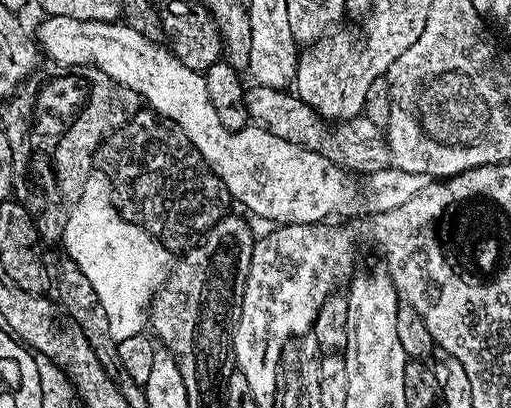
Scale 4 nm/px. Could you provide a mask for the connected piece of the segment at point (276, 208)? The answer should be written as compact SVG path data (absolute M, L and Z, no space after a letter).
M47 16L46 21L42 21L38 25L38 33L36 32L36 41L40 46L41 52L46 53L51 62L59 67L74 67L70 65L86 65L85 67L93 67L99 69L111 77L118 85L125 86L126 89L136 91L136 95L141 97L143 102L153 112L160 117L167 117L172 123L176 123L184 131L184 135L188 135L188 139L192 139L192 143L196 147L196 151L200 151L200 155L208 163L208 167L214 174L218 176L224 183L224 187L230 192L231 198L235 202L238 201L247 209L247 214L255 213L258 217L263 217L266 221L274 221L270 223L277 223L281 225L290 224L316 224L318 222L325 222L327 219L354 219L358 216L357 213L362 209L362 189L358 186L359 178L355 176L349 169L343 169L340 165L335 165L334 162L329 161L324 155L313 153L304 145L297 145L296 143L288 143L288 139L280 139L276 135L272 135L267 129L261 129L259 125L253 123L247 124L246 128L240 130L238 133L233 133L228 127L224 127L224 123L220 123L220 115L216 115L216 107L212 107L212 99L208 99L208 83L205 76L199 70L192 67L184 67L184 63L180 63L180 59L170 52L165 44L157 41L149 41L144 39L144 35L140 35L140 31L136 31L128 23L111 23L108 21L81 21L80 19L72 19L71 17L51 17Z

